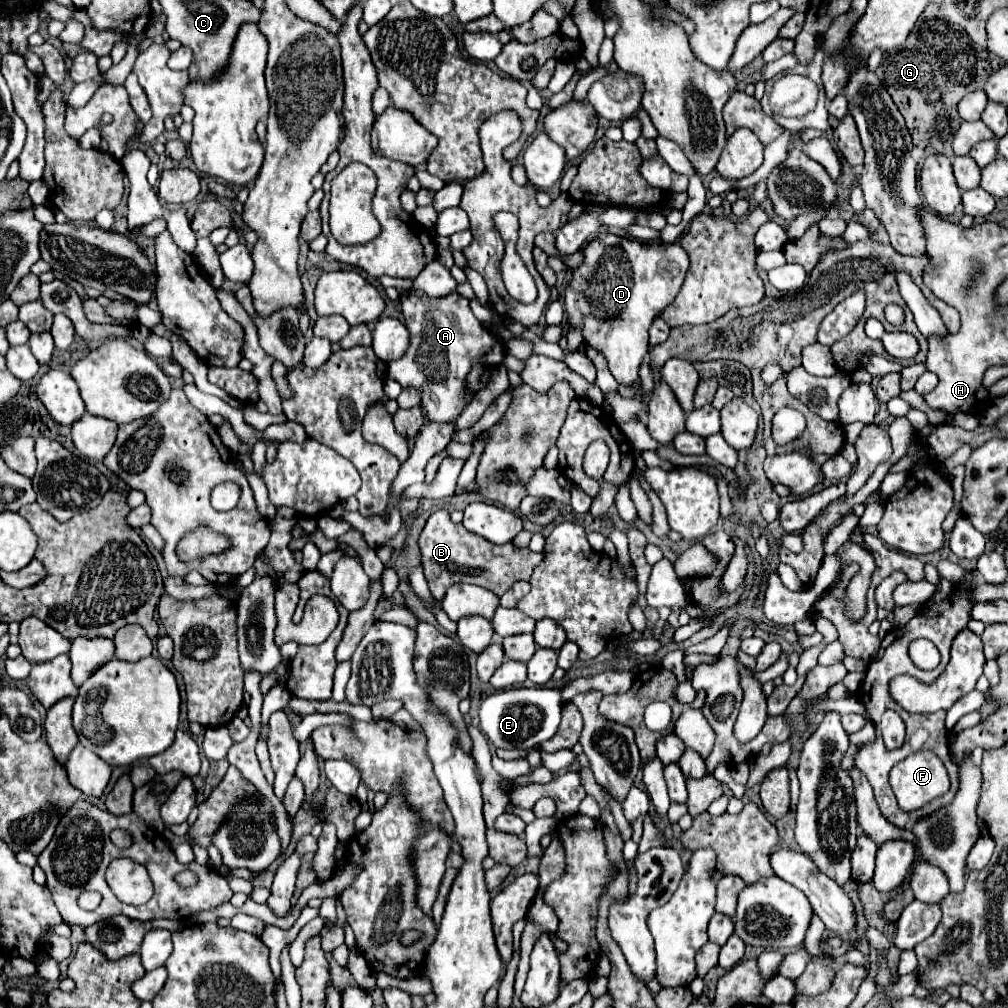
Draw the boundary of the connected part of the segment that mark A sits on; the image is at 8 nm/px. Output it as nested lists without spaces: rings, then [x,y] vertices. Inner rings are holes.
[[[411,288],[401,294],[401,308],[411,338],[407,352],[387,364],[387,378],[397,380],[403,388],[419,388],[423,392],[421,408],[431,422],[451,422],[471,400],[465,392],[467,372],[475,362],[483,362],[485,356],[489,366],[495,366],[495,362],[501,364],[501,358],[505,356],[503,344],[481,326],[469,308],[469,300],[457,292],[451,292],[445,298],[429,298],[427,294],[421,294],[421,290],[417,292]]]

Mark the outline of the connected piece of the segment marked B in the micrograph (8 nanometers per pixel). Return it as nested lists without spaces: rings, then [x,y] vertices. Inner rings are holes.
[[[437,510],[429,516],[421,536],[421,564],[428,582],[431,596],[439,602],[439,598],[445,594],[445,590],[453,584],[467,582],[483,586],[497,596],[503,596],[505,590],[517,582],[517,580],[529,580],[533,574],[533,568],[543,560],[543,552],[529,552],[527,548],[517,550],[511,544],[491,544],[485,538],[479,538],[477,534],[471,534],[463,528],[463,524],[453,524],[449,518],[449,510]]]

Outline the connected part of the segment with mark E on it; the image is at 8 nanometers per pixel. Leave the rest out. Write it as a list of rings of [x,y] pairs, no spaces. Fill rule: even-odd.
[[[507,688],[489,694],[481,708],[481,730],[495,748],[527,750],[549,740],[561,720],[559,688]]]

